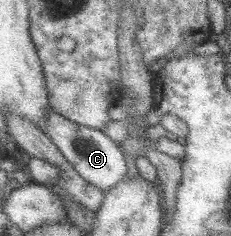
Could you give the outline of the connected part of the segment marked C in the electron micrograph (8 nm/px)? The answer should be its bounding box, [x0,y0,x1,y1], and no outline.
[44,108,127,191]

